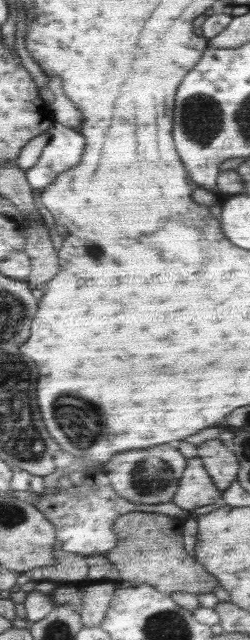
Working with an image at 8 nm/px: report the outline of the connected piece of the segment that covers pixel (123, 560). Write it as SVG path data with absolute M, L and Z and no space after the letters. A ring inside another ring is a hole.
M131 512L121 515L113 523L113 532L117 534L119 542L111 552L103 553L111 564L119 571L120 581L131 581L131 585L149 584L163 593L213 593L219 581L210 575L201 563L194 557L190 557L184 549L184 539L182 537L185 519L171 517L165 514L154 514L147 512Z

